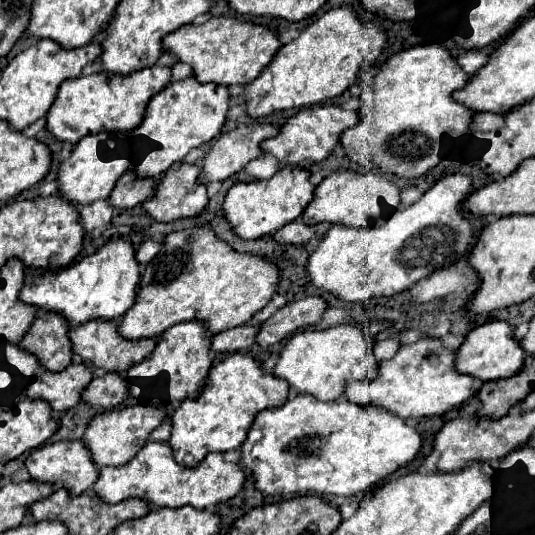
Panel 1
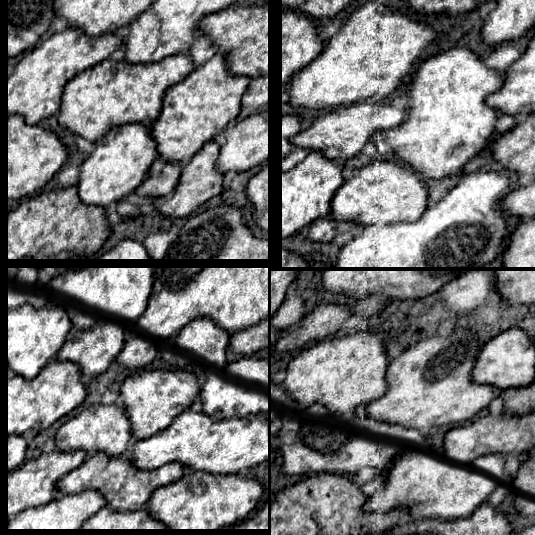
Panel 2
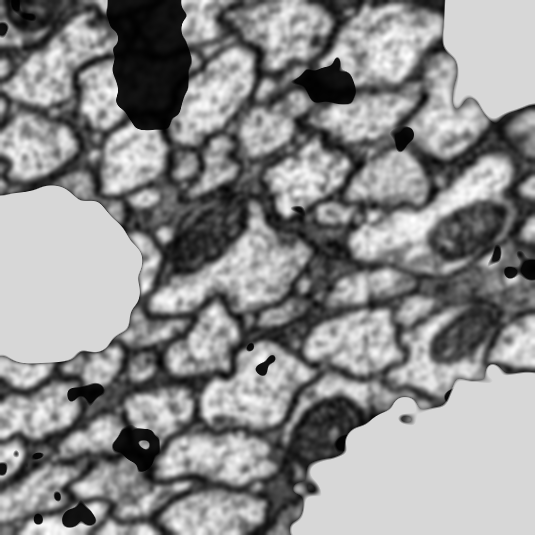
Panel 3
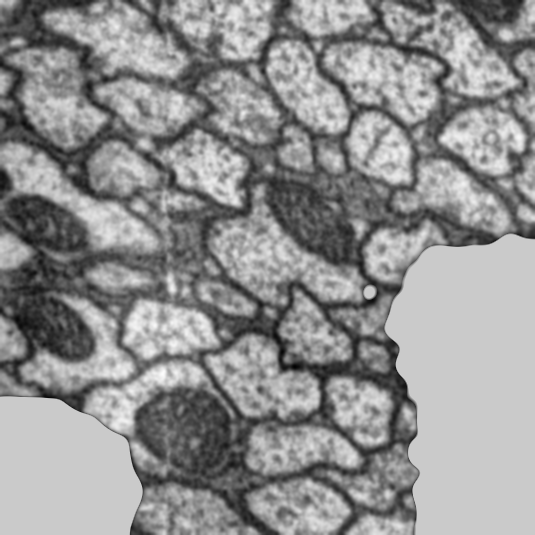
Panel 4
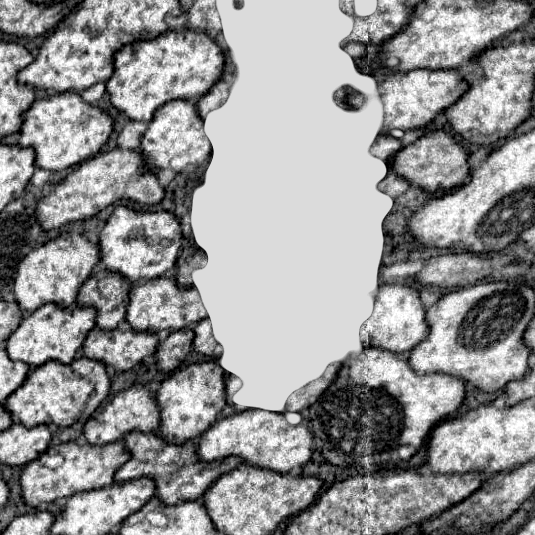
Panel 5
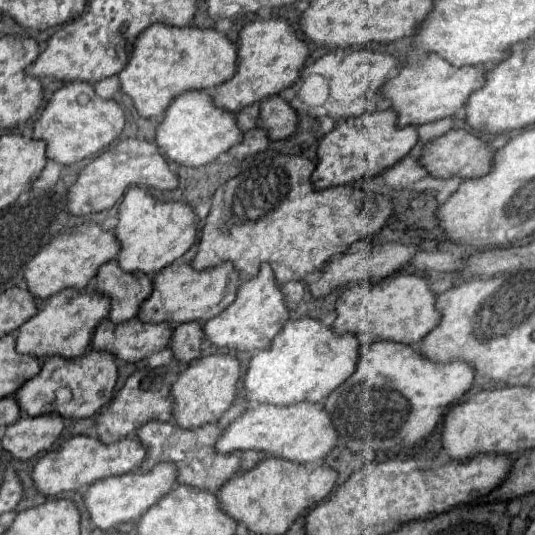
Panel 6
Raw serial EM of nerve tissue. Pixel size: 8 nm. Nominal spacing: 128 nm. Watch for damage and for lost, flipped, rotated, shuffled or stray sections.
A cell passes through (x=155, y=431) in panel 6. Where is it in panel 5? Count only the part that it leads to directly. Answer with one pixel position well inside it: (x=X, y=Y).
(x=180, y=476)

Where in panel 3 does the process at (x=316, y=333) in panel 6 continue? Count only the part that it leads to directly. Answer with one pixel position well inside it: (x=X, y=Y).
(x=258, y=396)

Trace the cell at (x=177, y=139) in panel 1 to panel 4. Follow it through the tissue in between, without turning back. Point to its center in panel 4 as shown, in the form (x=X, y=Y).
(x=292, y=72)

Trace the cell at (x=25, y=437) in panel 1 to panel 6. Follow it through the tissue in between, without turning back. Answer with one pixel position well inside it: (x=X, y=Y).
(x=92, y=379)

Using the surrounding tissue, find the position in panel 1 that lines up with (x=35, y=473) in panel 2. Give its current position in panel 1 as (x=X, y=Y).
(x=24, y=490)

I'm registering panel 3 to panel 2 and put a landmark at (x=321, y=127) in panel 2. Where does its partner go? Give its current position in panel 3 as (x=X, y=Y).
(x=310, y=121)

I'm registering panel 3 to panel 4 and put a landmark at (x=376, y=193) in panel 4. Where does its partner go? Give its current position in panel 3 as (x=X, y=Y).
(x=158, y=193)

